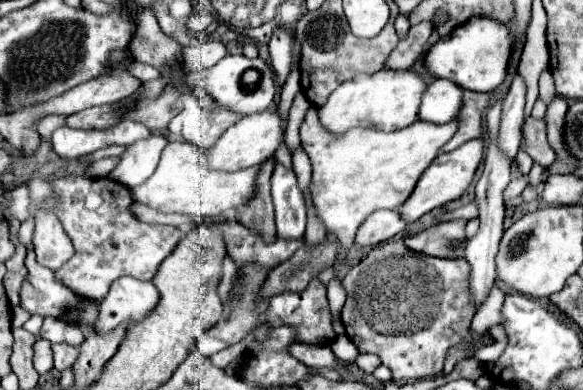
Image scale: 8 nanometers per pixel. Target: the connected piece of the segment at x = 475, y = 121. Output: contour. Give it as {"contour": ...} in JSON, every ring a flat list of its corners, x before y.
{"contour":[[464,91,464,95,462,95,462,109,460,109,460,113,456,117,458,131,442,147,442,151,452,151,452,149,460,147,462,143,482,135,482,113,488,107,488,103,490,103,490,97,486,93]]}

